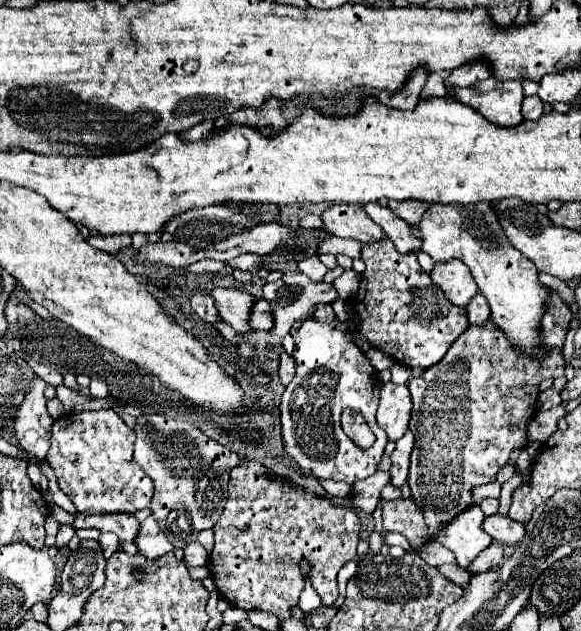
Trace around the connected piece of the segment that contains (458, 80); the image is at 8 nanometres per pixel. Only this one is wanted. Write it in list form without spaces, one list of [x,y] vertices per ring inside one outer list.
[[[469,62],[469,64],[463,64],[461,68],[453,70],[449,74],[449,78],[445,80],[445,88],[447,88],[447,96],[451,96],[453,100],[455,98],[455,88],[461,88],[461,86],[473,86],[485,78],[491,76],[491,68],[485,66],[483,62]]]

